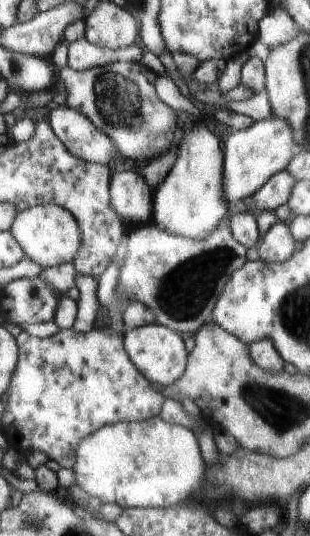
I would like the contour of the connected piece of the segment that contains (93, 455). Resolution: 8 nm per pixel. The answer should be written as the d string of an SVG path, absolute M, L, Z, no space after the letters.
M161 417L140 422L122 421L104 426L87 436L76 450L76 464L73 469L77 484L90 496L99 497L102 503L114 503L122 508L165 508L181 505L193 495L206 475L206 460L202 456L198 437L191 429L182 425L164 422Z

